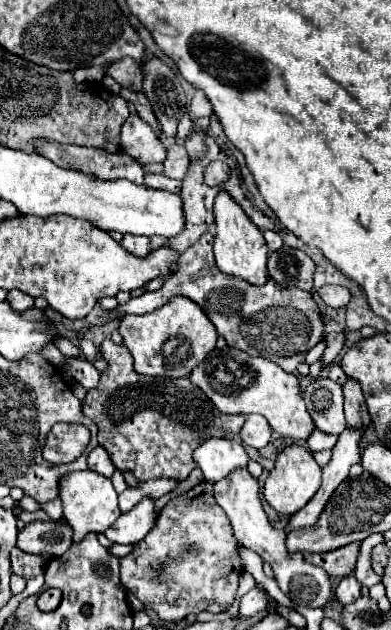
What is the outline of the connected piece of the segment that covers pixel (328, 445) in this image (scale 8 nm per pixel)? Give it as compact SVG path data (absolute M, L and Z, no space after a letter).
M316 429L316 431L312 433L312 437L308 437L306 445L308 445L308 449L310 449L312 453L316 453L316 451L324 451L324 449L334 449L336 441L338 441L338 435L328 435L328 433Z

